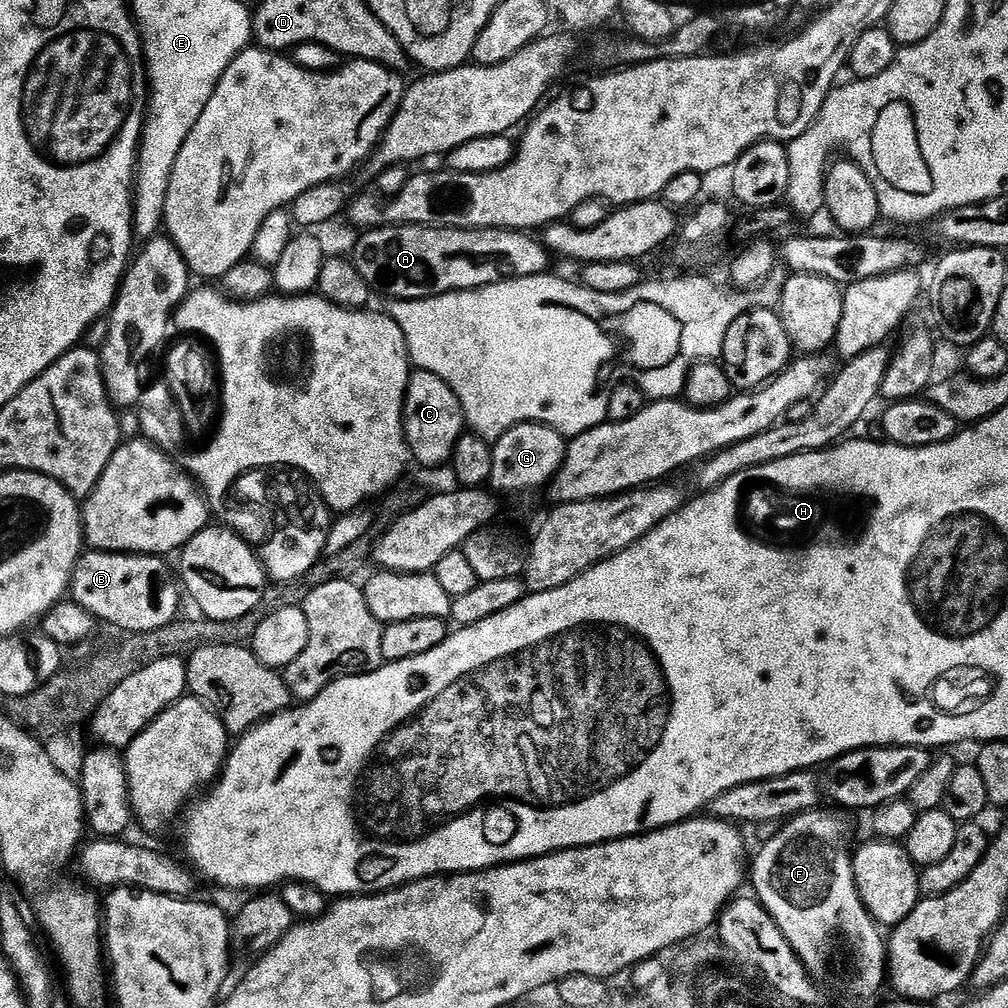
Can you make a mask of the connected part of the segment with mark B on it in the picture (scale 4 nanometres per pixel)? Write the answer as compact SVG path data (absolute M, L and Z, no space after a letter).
M85 551L72 572L72 582L69 584L71 601L83 606L99 621L103 623L106 621L122 629L122 632L126 634L136 635L162 629L179 617L178 610L184 596L175 569L173 567L171 569L161 560L163 559L156 554Z

